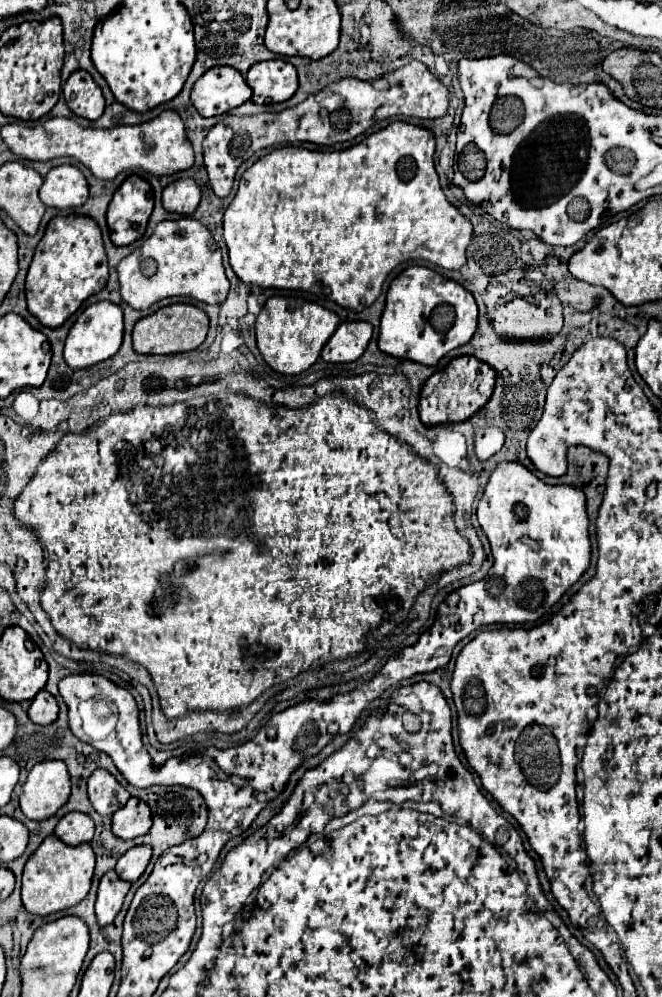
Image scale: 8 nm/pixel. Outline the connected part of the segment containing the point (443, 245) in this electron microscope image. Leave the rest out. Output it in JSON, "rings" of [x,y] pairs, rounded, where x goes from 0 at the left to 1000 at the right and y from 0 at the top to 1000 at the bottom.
{"rings":[[[592,122],[580,130],[565,132],[550,142],[544,142],[538,146],[529,146],[523,150],[471,152],[471,150],[441,148],[441,146],[411,150],[408,154],[393,158],[384,166],[378,166],[366,175],[360,193],[356,193],[350,205],[341,209],[335,237],[338,237],[338,243],[344,247],[350,271],[356,273],[356,277],[369,285],[384,285],[384,287],[393,287],[393,289],[462,291],[462,293],[471,293],[471,295],[480,295],[480,297],[495,297],[511,307],[529,309],[535,313],[547,313],[550,309],[562,307],[565,301],[574,297],[577,285],[586,279],[586,275],[601,265],[607,265],[613,261],[644,261],[644,263],[653,263],[653,265],[659,265],[665,269],[674,269],[674,271],[695,271],[704,265],[704,249],[713,241],[713,225],[710,225],[707,219],[701,219],[695,215],[692,209],[686,209],[674,201],[674,197],[665,189],[662,175],[656,171],[656,150],[659,150],[656,134],[650,130],[640,130],[640,128],[616,124],[616,122]]]}

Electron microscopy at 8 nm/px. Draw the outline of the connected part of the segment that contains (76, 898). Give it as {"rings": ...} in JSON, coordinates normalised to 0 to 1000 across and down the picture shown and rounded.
{"rings":[[[73,839],[36,869],[33,907],[42,915],[54,919],[73,919],[103,913],[130,901],[139,877],[142,877],[142,853],[136,851],[136,847],[103,849],[94,847],[85,839]]]}

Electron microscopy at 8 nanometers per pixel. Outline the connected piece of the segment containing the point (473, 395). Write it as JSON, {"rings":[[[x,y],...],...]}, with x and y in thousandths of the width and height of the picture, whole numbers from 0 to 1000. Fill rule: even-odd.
{"rings":[[[698,357],[698,359],[683,361],[674,371],[653,375],[637,389],[634,407],[631,407],[637,423],[644,427],[704,423],[725,409],[734,407],[746,391],[746,381],[749,381],[749,373],[734,363],[716,361],[713,357]]]}

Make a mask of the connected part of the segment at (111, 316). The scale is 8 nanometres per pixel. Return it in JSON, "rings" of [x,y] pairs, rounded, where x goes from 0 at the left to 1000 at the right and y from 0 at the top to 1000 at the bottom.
{"rings":[[[166,303],[136,305],[118,317],[118,321],[112,323],[112,327],[103,333],[100,347],[97,347],[97,361],[100,361],[100,365],[106,369],[118,371],[118,369],[133,369],[133,367],[142,367],[142,365],[154,363],[154,361],[169,359],[178,353],[181,345],[184,345],[184,333],[187,333],[184,311],[175,305],[166,305]]]}

